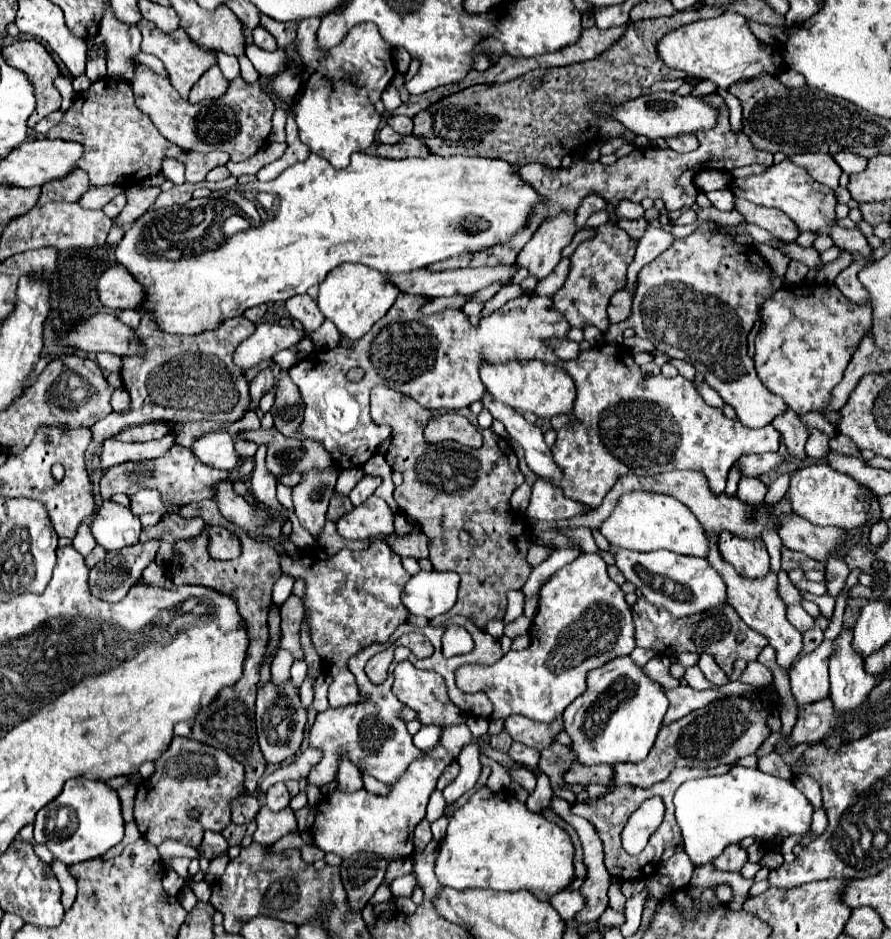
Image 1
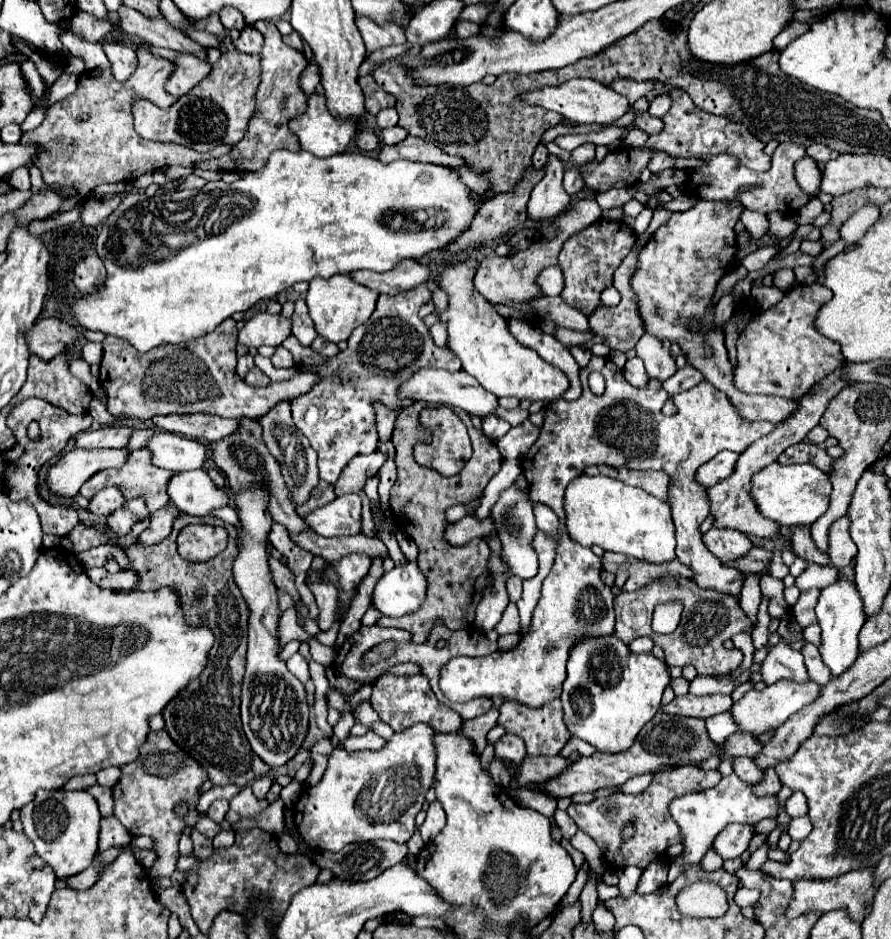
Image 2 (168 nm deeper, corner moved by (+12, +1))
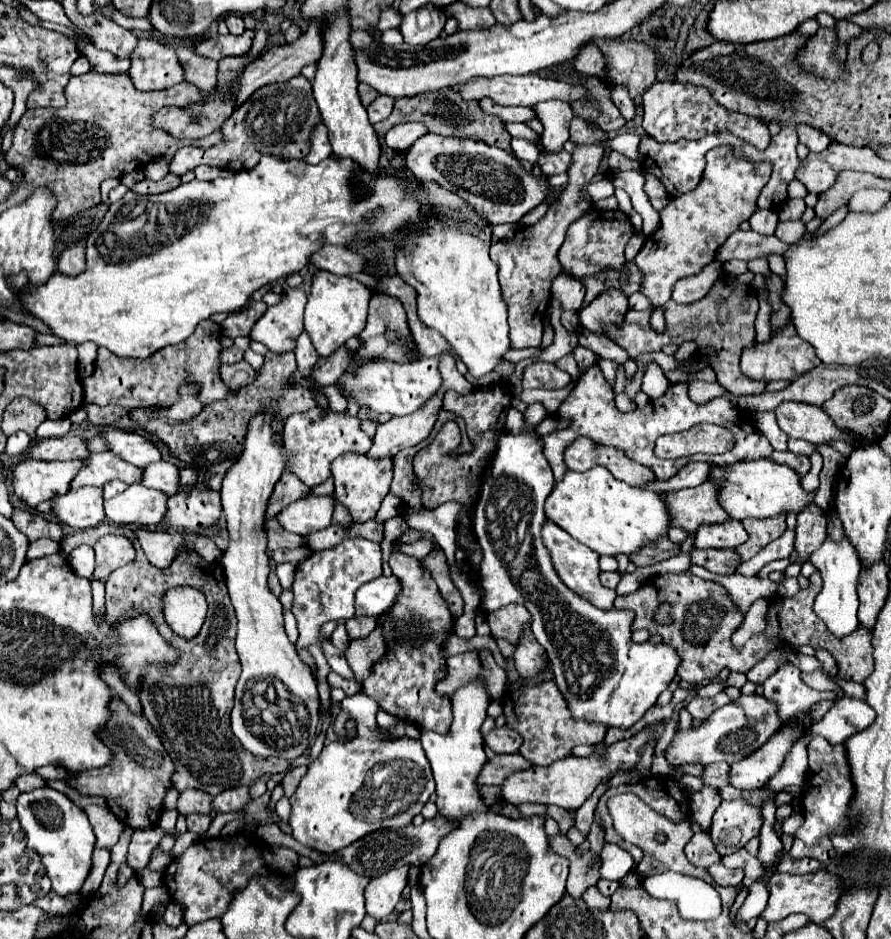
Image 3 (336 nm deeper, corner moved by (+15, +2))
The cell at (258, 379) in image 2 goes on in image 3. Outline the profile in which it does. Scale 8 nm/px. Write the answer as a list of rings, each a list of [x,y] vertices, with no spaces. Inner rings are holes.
[[[239,361],[239,363],[233,363],[233,365],[221,365],[221,381],[231,387],[231,389],[241,389],[245,385],[249,385],[249,381],[253,381],[255,377],[255,371],[251,369],[249,363],[245,361]]]

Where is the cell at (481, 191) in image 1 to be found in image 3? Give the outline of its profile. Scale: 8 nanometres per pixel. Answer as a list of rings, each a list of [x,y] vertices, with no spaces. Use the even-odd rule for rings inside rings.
[[[263,155],[259,165],[249,171],[217,177],[213,181],[195,179],[191,183],[181,183],[169,193],[149,197],[153,203],[171,205],[177,213],[177,237],[169,239],[167,243],[145,241],[133,245],[133,239],[121,235],[121,223],[127,221],[127,213],[139,203],[139,197],[133,191],[127,191],[117,203],[109,207],[105,219],[89,235],[85,247],[87,267],[81,275],[67,277],[53,273],[43,285],[31,289],[25,271],[21,271],[7,277],[7,283],[15,293],[19,293],[23,309],[29,315],[41,319],[51,329],[51,335],[63,339],[65,343],[79,345],[93,341],[99,347],[107,347],[117,357],[145,359],[167,345],[185,341],[195,331],[197,323],[209,319],[213,313],[239,311],[257,289],[309,265],[311,253],[325,243],[347,245],[367,235],[385,237],[399,231],[399,227],[405,227],[407,223],[419,223],[419,219],[423,219],[421,205],[405,193],[401,179],[395,179],[393,175],[379,175],[379,179],[373,177],[373,193],[369,193],[365,199],[359,197],[351,187],[353,165],[355,163],[351,159],[335,157],[329,157],[319,165],[307,165],[297,159],[281,161],[273,155]],[[327,219],[335,221],[329,221],[329,225],[317,231],[301,231],[311,221]]]

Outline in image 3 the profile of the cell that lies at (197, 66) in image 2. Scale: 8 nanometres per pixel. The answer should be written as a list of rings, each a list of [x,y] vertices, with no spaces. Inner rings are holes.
[[[139,39],[129,61],[131,67],[127,75],[139,91],[167,89],[183,81],[183,69],[177,61],[175,49],[155,39]]]

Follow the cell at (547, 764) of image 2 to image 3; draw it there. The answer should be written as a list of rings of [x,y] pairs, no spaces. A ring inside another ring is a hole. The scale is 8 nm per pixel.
[[[519,753],[495,755],[481,769],[481,775],[477,777],[477,785],[481,785],[481,787],[483,785],[501,785],[505,781],[505,775],[511,775],[515,771],[523,771],[525,767],[531,767],[531,765]]]

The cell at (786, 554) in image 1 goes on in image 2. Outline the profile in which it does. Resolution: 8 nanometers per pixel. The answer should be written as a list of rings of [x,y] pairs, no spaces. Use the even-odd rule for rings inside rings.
[[[752,548],[746,556],[742,556],[736,562],[730,562],[728,566],[734,566],[744,574],[750,574],[750,572],[764,574],[764,572],[768,572],[768,564],[772,562],[772,556],[774,554],[770,554],[770,552],[762,550],[762,548]]]

